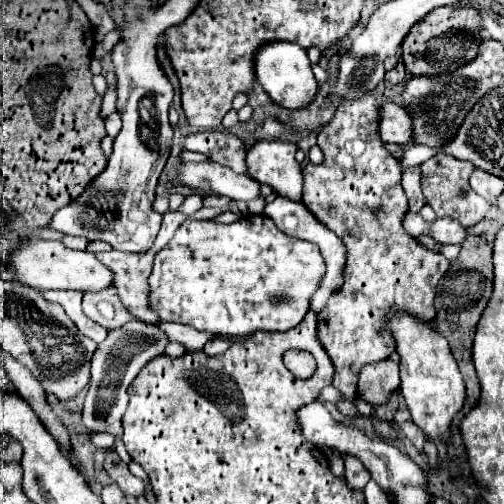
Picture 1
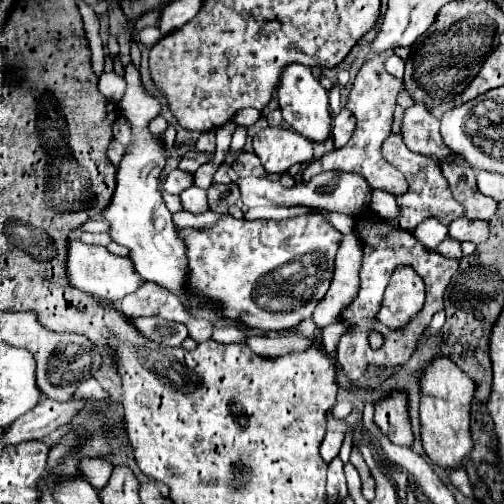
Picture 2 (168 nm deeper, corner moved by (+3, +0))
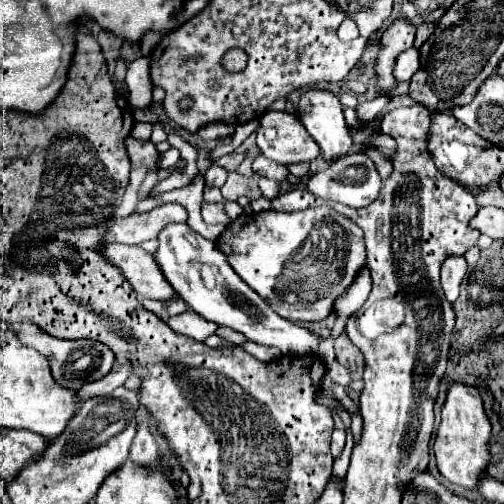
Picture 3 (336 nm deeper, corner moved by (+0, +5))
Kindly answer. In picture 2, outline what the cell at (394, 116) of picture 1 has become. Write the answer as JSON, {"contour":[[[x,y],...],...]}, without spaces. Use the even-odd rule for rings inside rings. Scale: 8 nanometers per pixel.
{"contour":[[[411,106],[405,112],[401,132],[407,148],[415,154],[431,156],[439,162],[459,160],[459,156],[455,152],[449,152],[449,146],[443,142],[439,134],[439,120],[425,106]]]}

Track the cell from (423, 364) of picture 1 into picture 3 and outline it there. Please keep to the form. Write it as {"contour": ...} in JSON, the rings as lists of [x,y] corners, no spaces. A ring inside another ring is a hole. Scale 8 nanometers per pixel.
{"contour":[[[458,381],[452,383],[446,393],[446,401],[442,407],[442,421],[438,425],[436,441],[434,441],[436,465],[442,477],[466,489],[476,489],[478,479],[490,461],[488,439],[490,439],[490,421],[484,413],[480,393],[472,385]]]}

